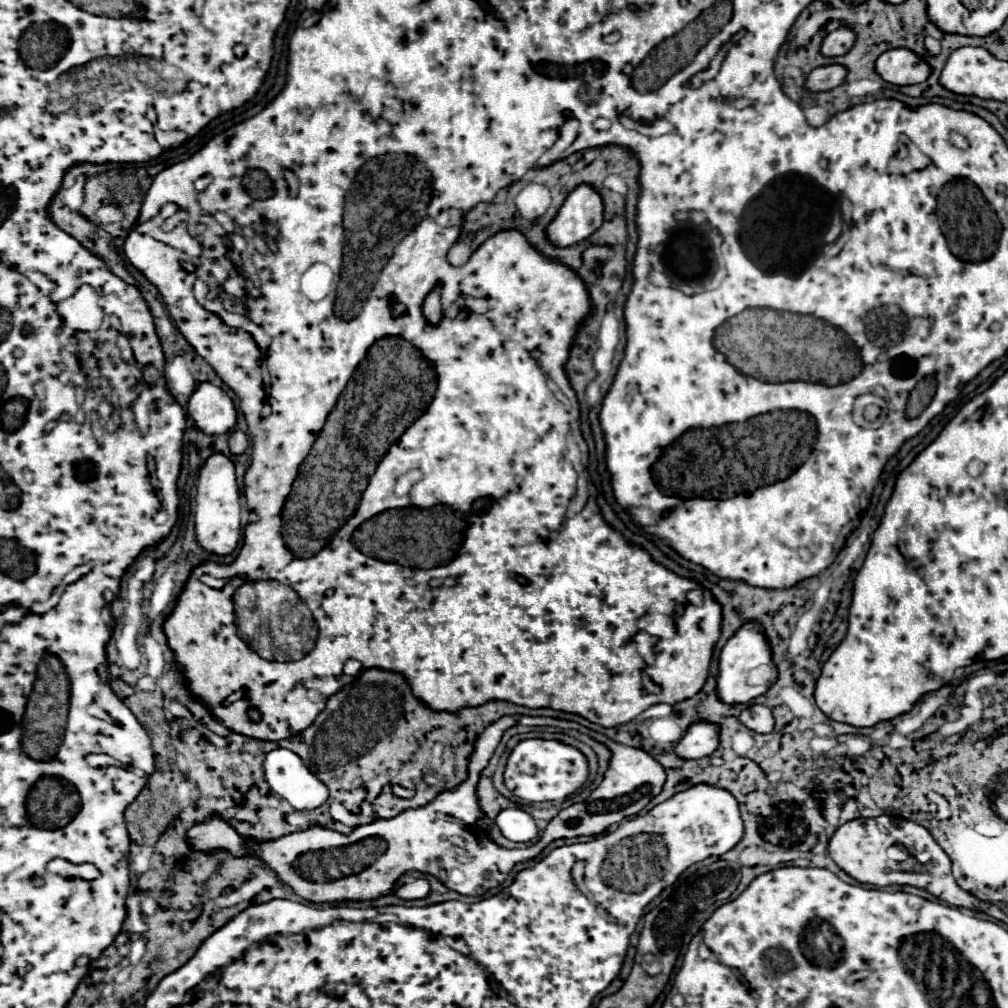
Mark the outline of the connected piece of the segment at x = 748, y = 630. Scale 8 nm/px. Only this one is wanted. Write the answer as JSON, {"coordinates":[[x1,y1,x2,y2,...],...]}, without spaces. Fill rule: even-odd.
{"coordinates":[[745,622,723,646,719,656,719,682,717,682,717,694,727,704,741,704,751,702,757,696,763,696,775,682,777,682,777,666,771,656,771,644,757,626,757,622]]}

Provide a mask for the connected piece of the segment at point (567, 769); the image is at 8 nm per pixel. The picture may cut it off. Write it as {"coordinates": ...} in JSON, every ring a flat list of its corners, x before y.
{"coordinates":[[521,740,509,754,505,766,505,786,527,803,564,801,587,776,587,758,577,748,559,740]]}

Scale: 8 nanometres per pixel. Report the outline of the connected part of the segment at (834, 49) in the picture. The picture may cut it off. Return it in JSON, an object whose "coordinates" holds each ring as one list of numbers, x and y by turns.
{"coordinates":[[841,26,835,32,825,36,821,52,825,56,841,56,841,54,845,54,845,52,849,52,853,48,855,40,857,40,855,32,849,26]]}

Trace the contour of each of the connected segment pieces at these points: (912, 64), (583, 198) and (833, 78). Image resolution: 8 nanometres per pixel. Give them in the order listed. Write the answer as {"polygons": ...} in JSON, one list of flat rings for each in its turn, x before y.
{"polygons":[[[893,48,879,56,877,72,883,80,891,84,909,86,925,82,931,76,931,66,923,58,917,58,913,50]],[[577,186,549,224,549,240,557,246,573,246,589,238,603,224,603,210,603,198,593,186]],[[829,64,829,66,819,66,815,68,809,76,805,86,813,92,821,92,821,90,831,90,837,88,845,82,847,78,847,68,841,64]]]}

